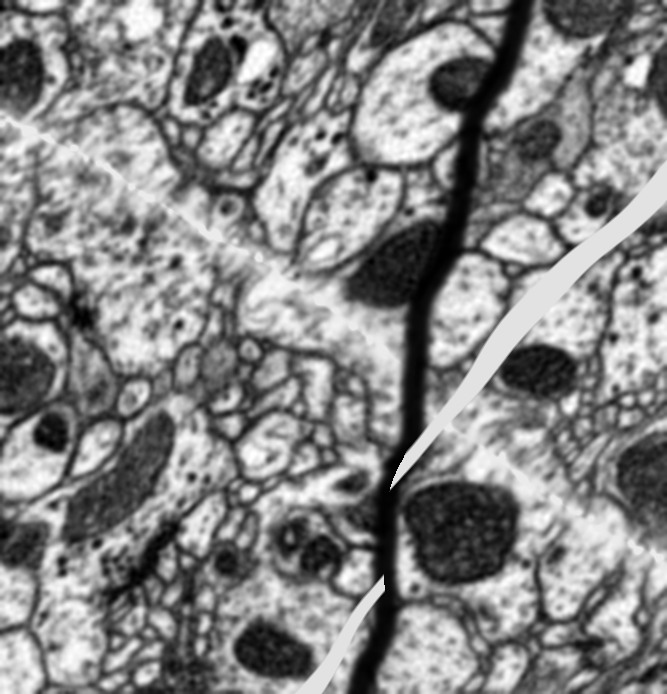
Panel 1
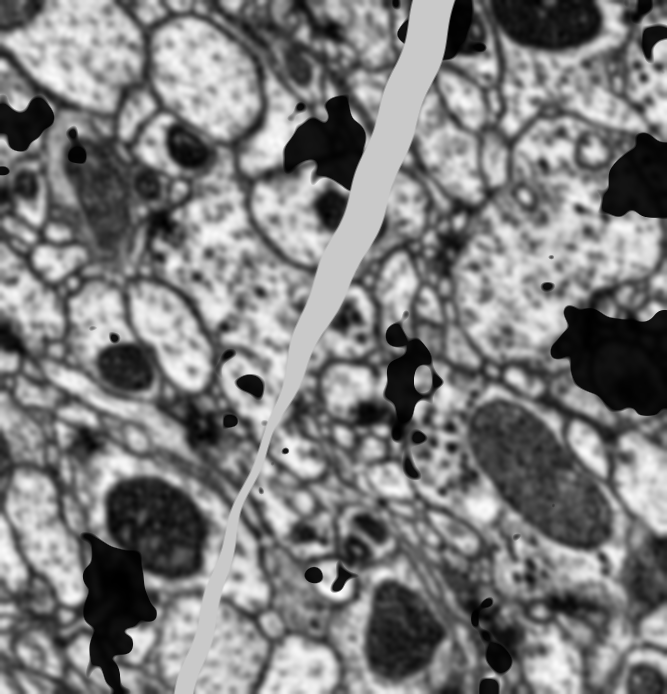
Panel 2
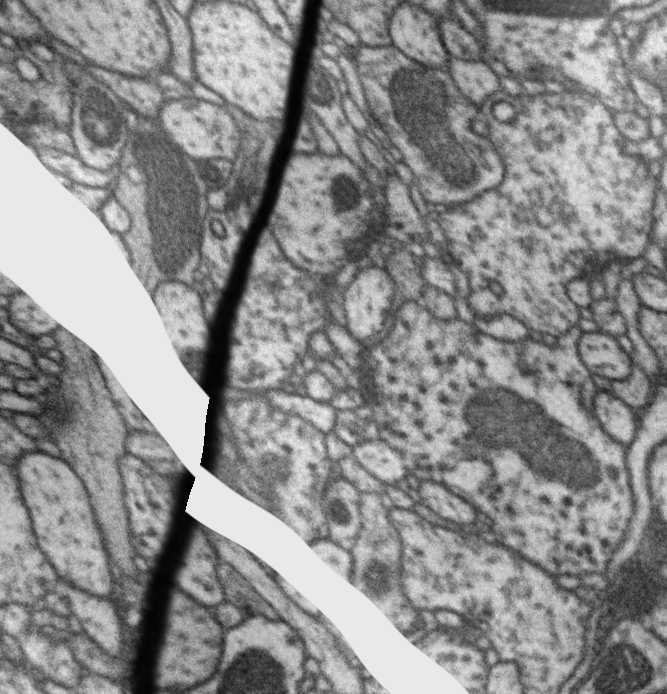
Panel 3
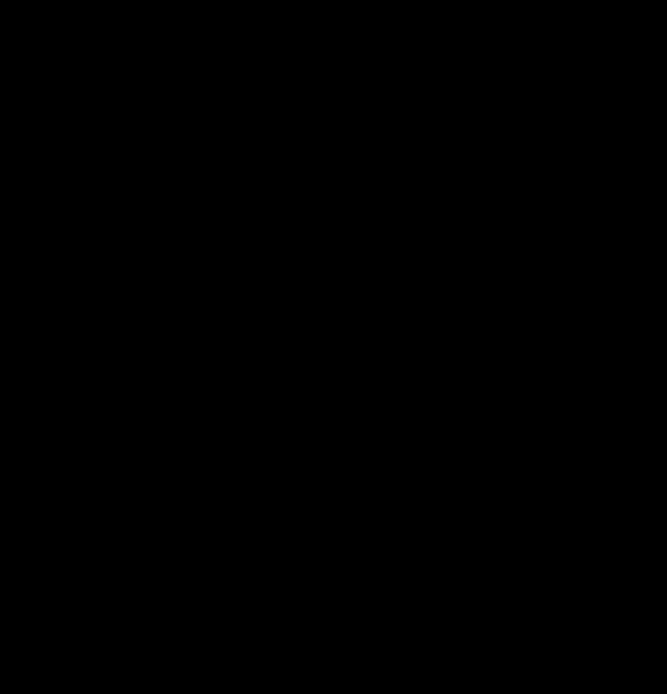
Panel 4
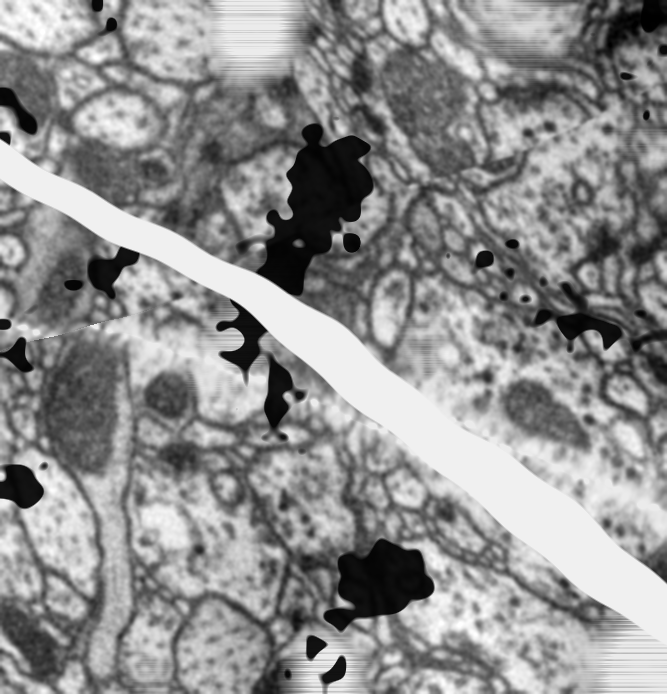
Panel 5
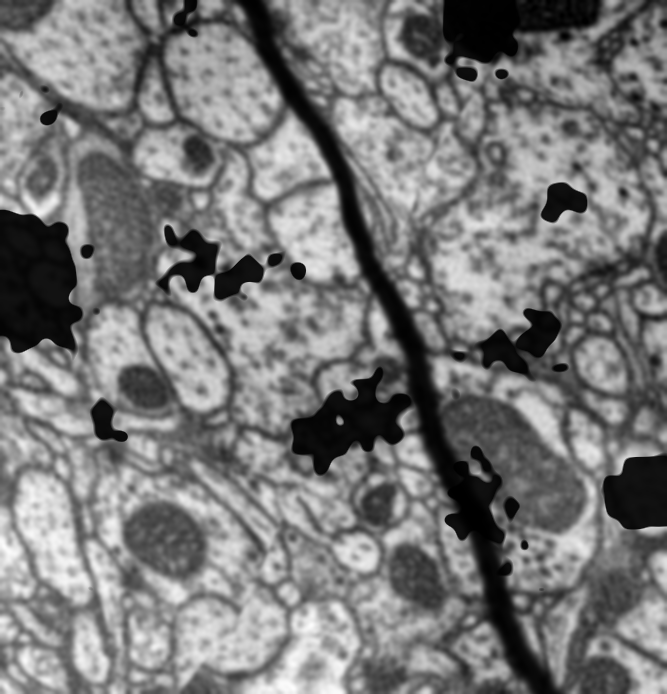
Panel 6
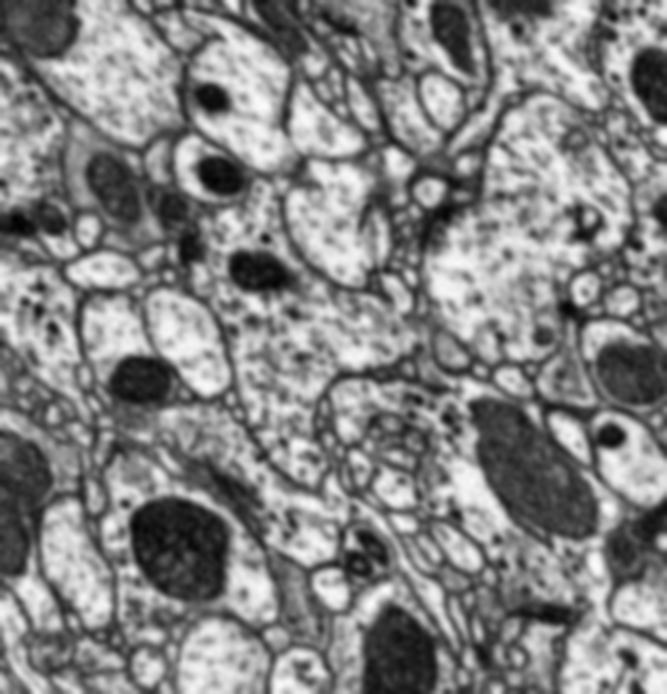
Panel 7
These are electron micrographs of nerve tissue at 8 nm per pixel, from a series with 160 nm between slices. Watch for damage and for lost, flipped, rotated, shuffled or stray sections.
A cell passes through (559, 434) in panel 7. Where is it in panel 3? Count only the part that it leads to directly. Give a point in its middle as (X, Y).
(616, 416)

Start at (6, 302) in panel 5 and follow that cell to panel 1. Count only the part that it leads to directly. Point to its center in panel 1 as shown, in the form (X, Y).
(527, 239)

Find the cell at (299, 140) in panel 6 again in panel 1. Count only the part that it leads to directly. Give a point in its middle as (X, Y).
(312, 150)

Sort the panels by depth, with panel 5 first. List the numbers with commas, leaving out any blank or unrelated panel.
5, 3, 6, 2, 7, 1

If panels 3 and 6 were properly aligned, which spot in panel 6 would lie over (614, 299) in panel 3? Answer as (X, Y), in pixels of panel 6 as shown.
(611, 301)

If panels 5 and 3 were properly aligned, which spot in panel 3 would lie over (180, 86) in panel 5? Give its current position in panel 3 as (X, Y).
(235, 101)

